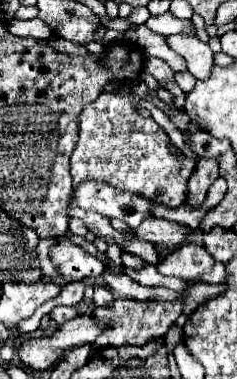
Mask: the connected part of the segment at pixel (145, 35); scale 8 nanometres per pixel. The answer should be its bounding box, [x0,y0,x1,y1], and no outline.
[135,25,186,72]

